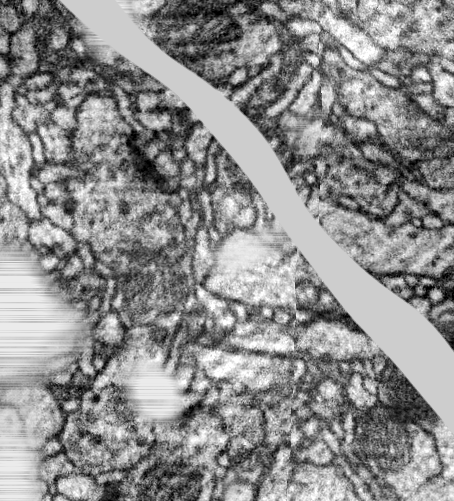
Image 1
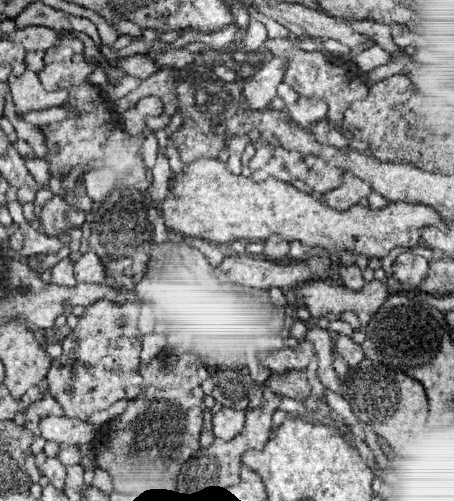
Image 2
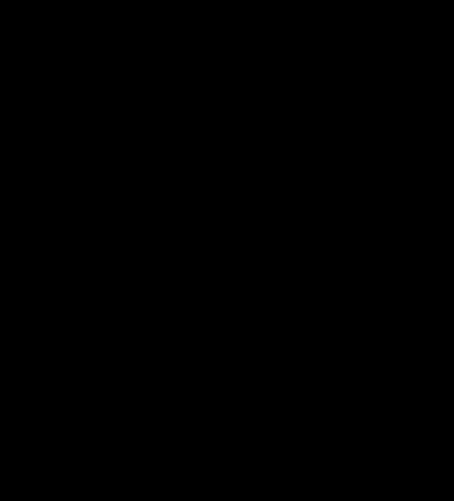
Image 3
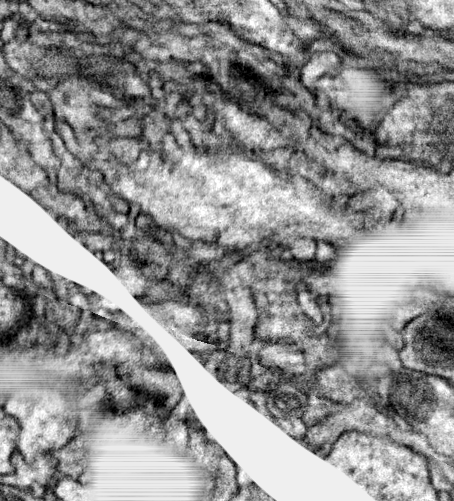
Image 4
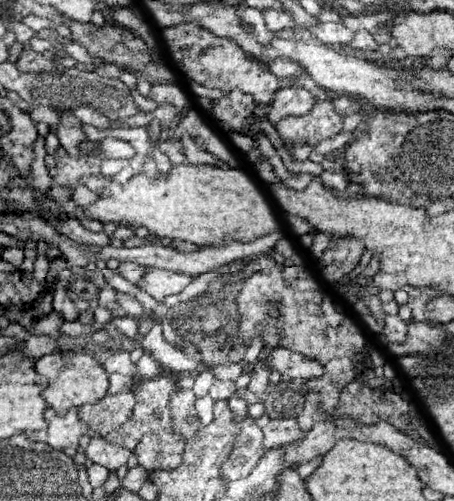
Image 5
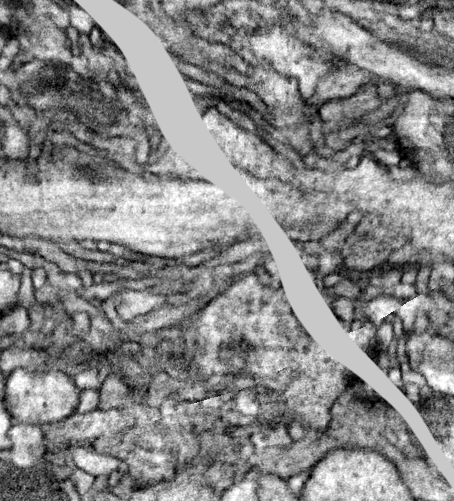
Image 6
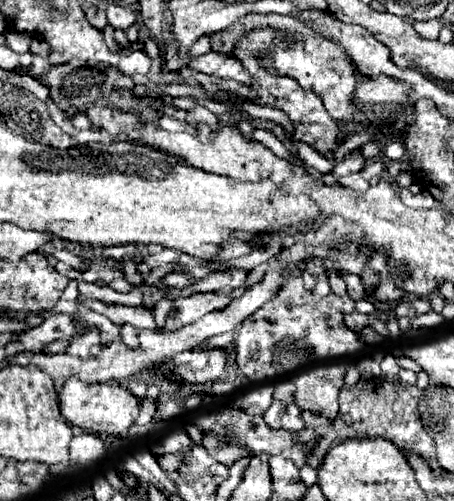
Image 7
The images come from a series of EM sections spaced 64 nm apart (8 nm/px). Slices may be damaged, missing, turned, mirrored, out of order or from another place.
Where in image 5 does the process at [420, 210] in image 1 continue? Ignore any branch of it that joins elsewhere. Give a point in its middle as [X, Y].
[341, 256]

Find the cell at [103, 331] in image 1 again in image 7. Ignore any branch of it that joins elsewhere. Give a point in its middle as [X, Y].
[185, 310]

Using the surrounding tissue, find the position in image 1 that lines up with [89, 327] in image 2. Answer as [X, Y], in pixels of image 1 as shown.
[109, 386]

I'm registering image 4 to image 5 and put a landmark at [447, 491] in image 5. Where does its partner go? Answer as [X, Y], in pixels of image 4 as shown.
[453, 482]

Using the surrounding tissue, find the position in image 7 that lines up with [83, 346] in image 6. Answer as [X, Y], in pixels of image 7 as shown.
[133, 356]

